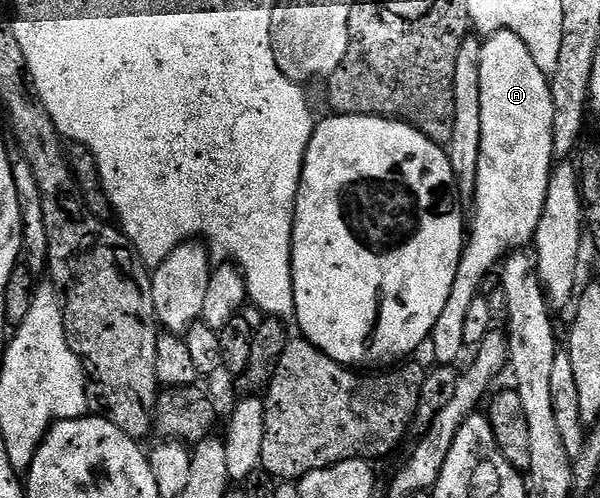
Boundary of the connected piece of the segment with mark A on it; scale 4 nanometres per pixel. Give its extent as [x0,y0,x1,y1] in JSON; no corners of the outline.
[429,30,556,366]

